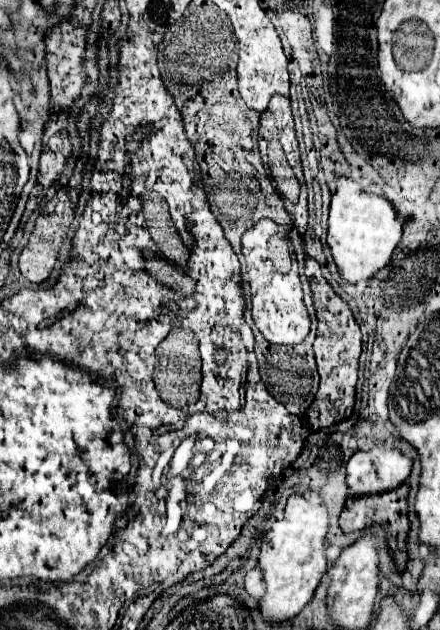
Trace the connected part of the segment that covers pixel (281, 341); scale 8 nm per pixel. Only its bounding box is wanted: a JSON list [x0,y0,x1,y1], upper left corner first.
[241,219,311,345]

